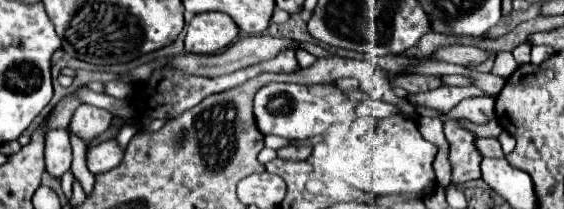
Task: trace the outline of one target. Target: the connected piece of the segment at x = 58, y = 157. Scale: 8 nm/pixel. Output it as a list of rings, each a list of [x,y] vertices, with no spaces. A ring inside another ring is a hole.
[[[51,130],[45,142],[45,164],[47,172],[61,178],[71,168],[71,144],[67,130]]]

